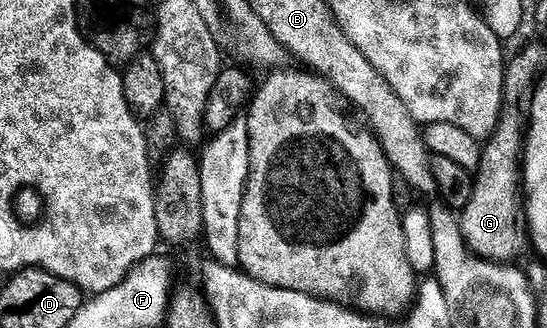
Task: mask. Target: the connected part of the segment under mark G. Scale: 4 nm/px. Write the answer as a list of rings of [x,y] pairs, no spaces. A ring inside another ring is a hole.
[[[520,89],[503,90],[502,108],[496,130],[483,142],[480,165],[473,180],[473,193],[459,218],[465,243],[487,261],[512,263],[524,253],[530,237],[522,220],[522,162],[526,140],[526,93]]]

